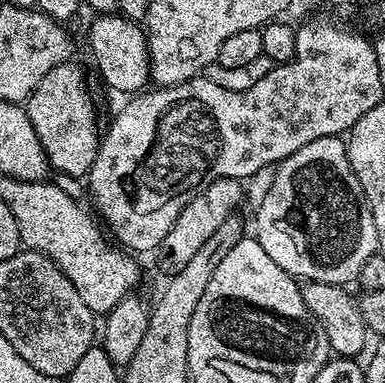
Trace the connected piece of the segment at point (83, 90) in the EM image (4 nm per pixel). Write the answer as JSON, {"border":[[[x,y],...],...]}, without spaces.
{"border":[[[72,63],[53,67],[41,83],[31,92],[25,102],[25,110],[32,121],[41,147],[48,157],[50,168],[67,177],[86,178],[99,154],[101,128],[95,118],[95,105],[91,102],[91,93],[87,90],[87,77]]]}

